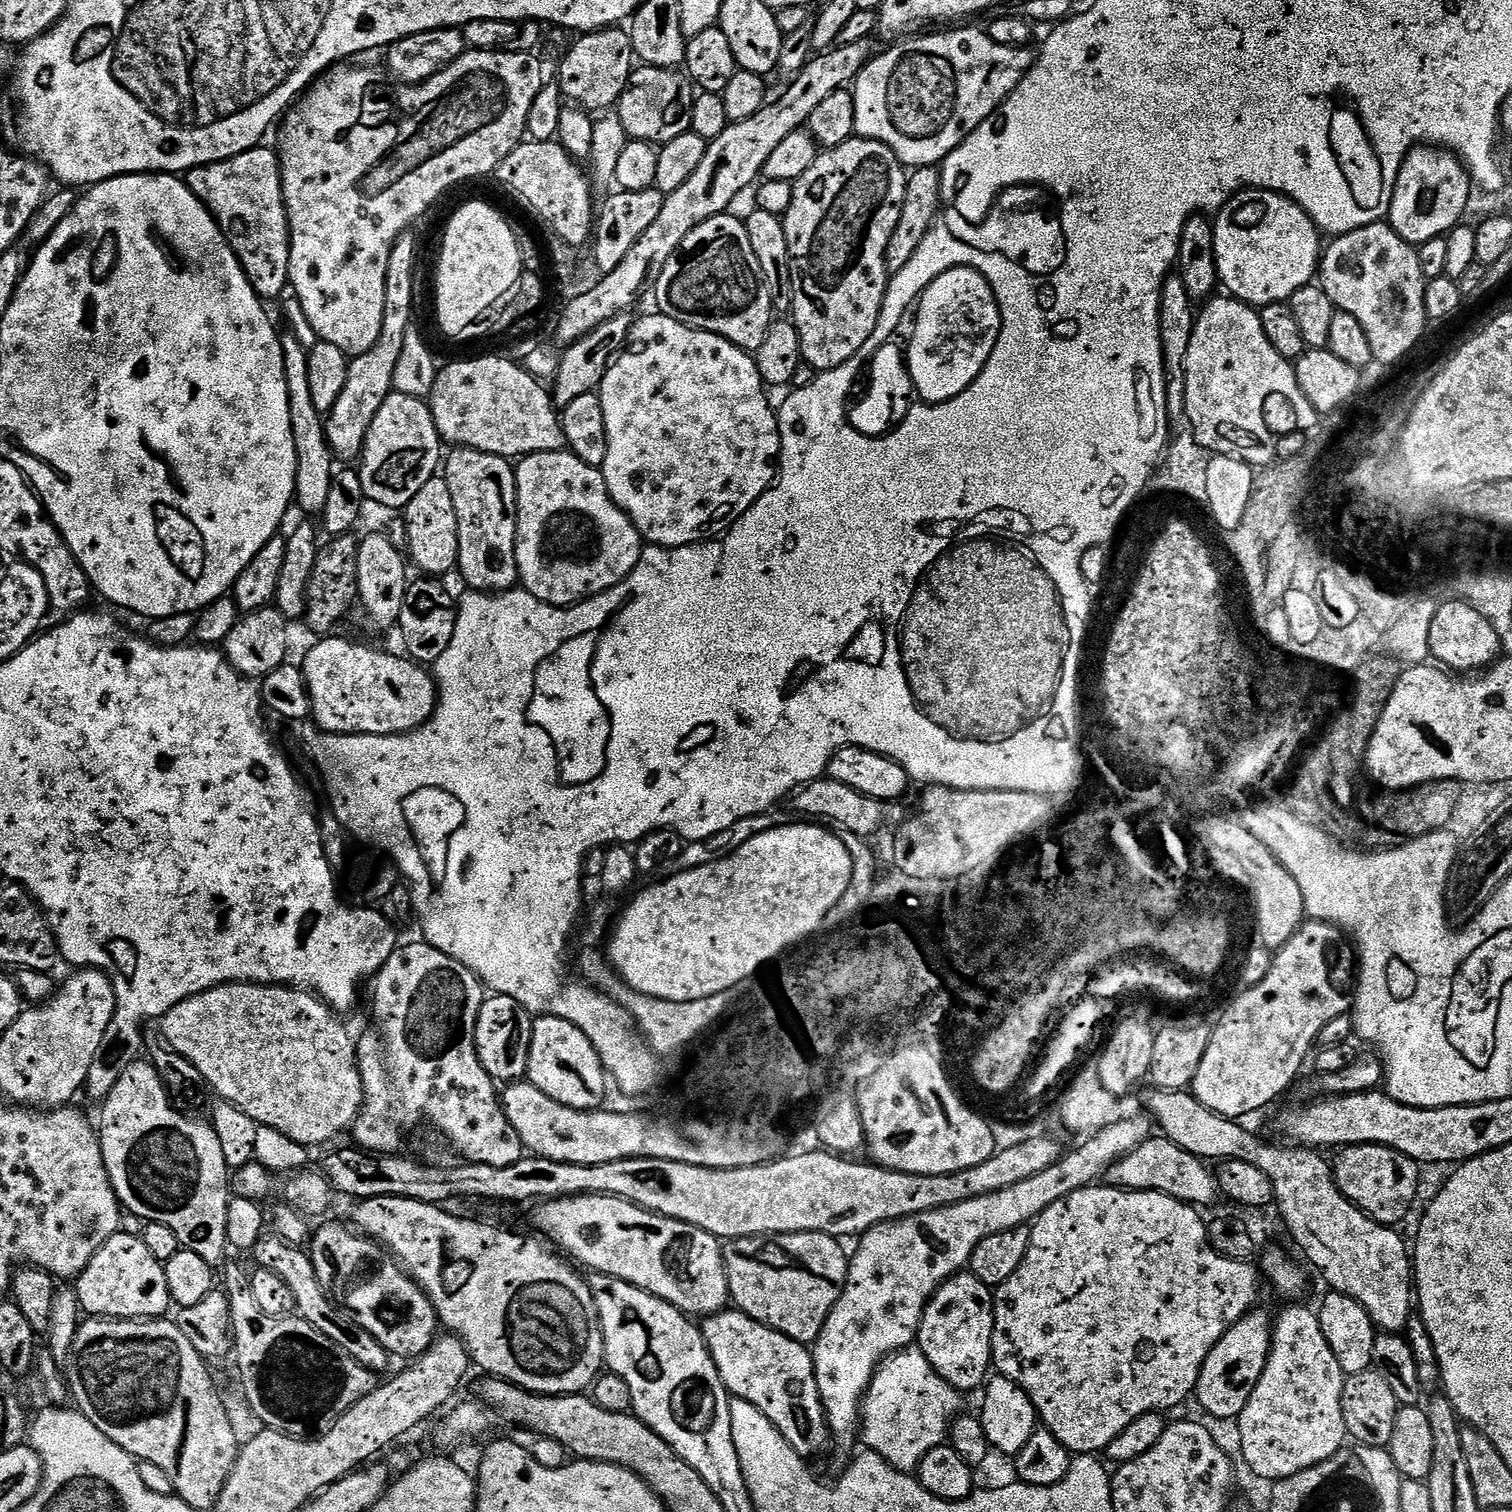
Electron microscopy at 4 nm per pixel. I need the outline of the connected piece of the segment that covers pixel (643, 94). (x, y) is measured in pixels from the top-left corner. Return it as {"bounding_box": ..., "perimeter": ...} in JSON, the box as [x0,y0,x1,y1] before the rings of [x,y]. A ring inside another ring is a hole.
{"bounding_box":[618,66,693,146],"perimeter":[[[640,66],[628,79],[628,85],[618,105],[618,115],[629,140],[663,146],[689,131],[688,119],[693,99],[693,85],[683,71]]]}

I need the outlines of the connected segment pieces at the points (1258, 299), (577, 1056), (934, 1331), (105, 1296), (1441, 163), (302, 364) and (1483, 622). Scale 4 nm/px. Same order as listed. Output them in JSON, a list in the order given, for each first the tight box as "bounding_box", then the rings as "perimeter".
[{"bounding_box":[1214,188,1322,310],"perimeter":[[[1245,188],[1243,192],[1229,198],[1224,203],[1223,208],[1214,216],[1214,254],[1216,255],[1216,274],[1223,291],[1229,296],[1235,296],[1244,304],[1250,304],[1253,308],[1259,310],[1265,308],[1268,304],[1283,304],[1291,301],[1292,296],[1298,290],[1302,290],[1307,284],[1313,283],[1314,277],[1318,272],[1318,265],[1322,259],[1322,233],[1316,227],[1316,223],[1306,214],[1302,206],[1295,204],[1287,196],[1281,196],[1279,192],[1268,192],[1264,188]]]},{"bounding_box":[526,1014,606,1112],"perimeter":[[[540,1014],[532,1021],[532,1041],[528,1054],[526,1080],[538,1090],[542,1090],[542,1094],[546,1094],[551,1100],[562,1106],[570,1106],[579,1112],[591,1112],[601,1107],[600,1099],[604,1096],[606,1073],[595,1046],[590,1042],[590,1038],[586,1038],[586,1034],[582,1034],[582,1030],[578,1030],[578,1026],[557,1016]]]},{"bounding_box":[915,1274,994,1394],"perimeter":[[[971,1274],[952,1276],[932,1295],[926,1310],[922,1314],[920,1329],[915,1338],[920,1352],[930,1362],[930,1366],[950,1386],[954,1386],[961,1394],[968,1394],[989,1379],[992,1363],[992,1339],[994,1338],[994,1292],[988,1285]]]},{"bounding_box":[74,1230,173,1320],"perimeter":[[[123,1230],[111,1236],[98,1254],[94,1254],[75,1281],[74,1291],[80,1299],[81,1309],[92,1318],[151,1320],[167,1317],[168,1308],[173,1307],[164,1264],[146,1250],[140,1236],[131,1236]]]},{"bounding_box":[1388,146,1474,246],"perimeter":[[[1417,146],[1399,168],[1388,223],[1408,244],[1421,246],[1447,235],[1461,223],[1474,185],[1459,157],[1438,146]]]},{"bounding_box":[280,334,334,517],"perimeter":[[[292,334],[285,335],[280,345],[284,351],[284,369],[286,370],[286,394],[290,398],[290,426],[294,434],[294,450],[298,454],[298,474],[296,475],[295,503],[310,515],[319,517],[326,506],[326,498],[330,498],[330,486],[334,475],[334,457],[332,448],[328,445],[328,433],[326,431],[325,417],[314,406],[314,397],[310,394],[310,366],[308,365],[308,349],[304,348]]]},{"bounding_box":[1429,598,1501,674],"perimeter":[[[1460,598],[1439,603],[1429,628],[1429,655],[1445,669],[1468,674],[1489,667],[1501,653],[1500,640],[1491,621]]]}]

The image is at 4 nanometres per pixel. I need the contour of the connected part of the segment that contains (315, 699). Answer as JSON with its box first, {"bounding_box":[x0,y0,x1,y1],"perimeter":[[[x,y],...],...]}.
{"bounding_box":[302,635,438,736],"perimeter":[[[340,635],[317,639],[302,663],[315,727],[339,736],[401,736],[427,724],[438,695],[433,673],[411,658],[391,656]]]}

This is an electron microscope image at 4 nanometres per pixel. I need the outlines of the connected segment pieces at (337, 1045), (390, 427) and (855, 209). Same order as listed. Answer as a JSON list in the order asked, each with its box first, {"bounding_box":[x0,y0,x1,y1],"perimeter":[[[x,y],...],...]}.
[{"bounding_box":[162,984,364,1146],"perimeter":[[[223,984],[212,988],[209,992],[203,992],[197,996],[191,996],[183,1000],[178,1006],[174,1006],[162,1018],[164,1024],[163,1039],[168,1039],[167,1047],[186,1061],[193,1064],[198,1070],[208,1088],[212,1087],[217,1092],[221,1101],[228,1101],[242,1114],[246,1114],[256,1125],[270,1127],[284,1134],[298,1144],[313,1146],[312,1144],[324,1144],[327,1140],[335,1138],[339,1132],[347,1133],[356,1122],[356,1116],[364,1106],[364,1083],[360,1077],[360,1064],[356,1061],[357,1041],[352,1041],[348,1028],[343,1024],[341,1017],[333,1012],[319,996],[311,991],[291,986],[278,984]]]},{"bounding_box":[358,390,444,509],"perimeter":[[[393,390],[386,402],[382,402],[382,410],[374,414],[374,422],[366,434],[364,451],[358,457],[365,497],[384,508],[407,509],[414,494],[418,494],[437,473],[443,454],[444,446],[427,401]]]},{"bounding_box":[783,138,909,373],"perimeter":[[[851,138],[842,142],[837,148],[830,148],[821,151],[817,155],[814,166],[802,174],[792,185],[792,201],[783,214],[784,229],[786,230],[786,242],[790,250],[790,270],[788,275],[792,278],[792,310],[790,319],[798,330],[800,339],[800,355],[803,363],[809,364],[816,369],[817,373],[829,372],[838,366],[842,366],[847,359],[854,357],[858,350],[862,349],[862,344],[866,338],[874,331],[874,326],[878,323],[878,316],[882,310],[884,295],[888,290],[890,277],[886,270],[886,246],[890,246],[890,238],[894,234],[894,226],[898,226],[898,218],[902,218],[902,206],[906,202],[906,186],[908,185],[909,173],[905,165],[894,153],[877,140],[865,140],[863,138]]]}]

